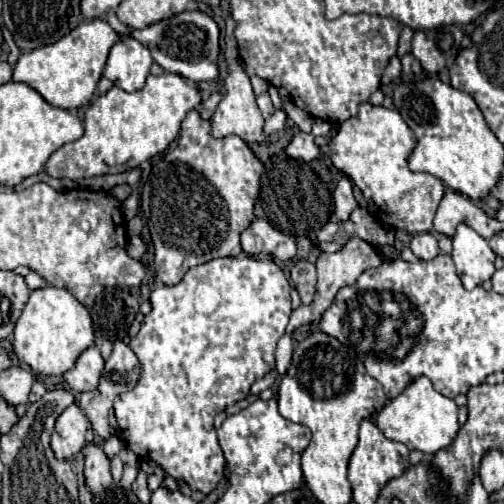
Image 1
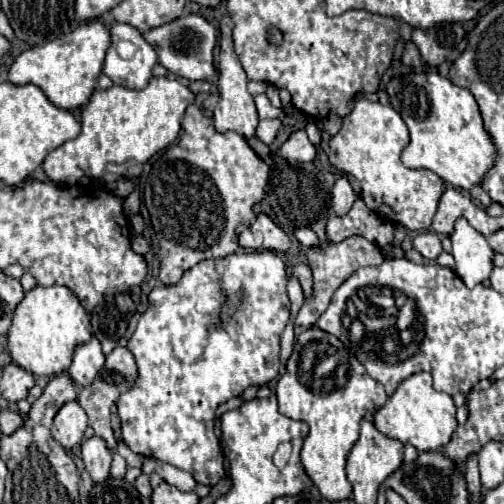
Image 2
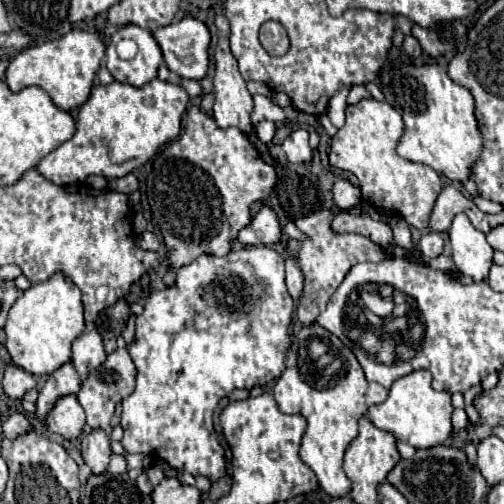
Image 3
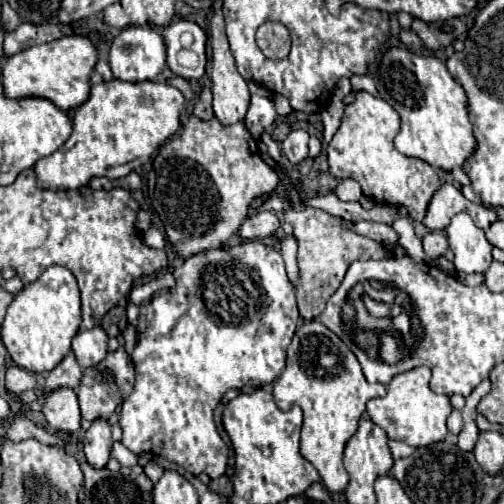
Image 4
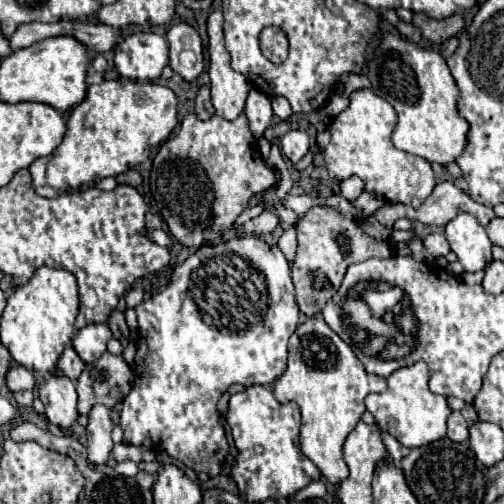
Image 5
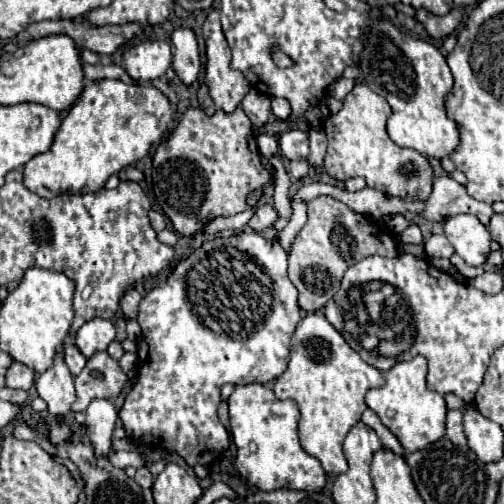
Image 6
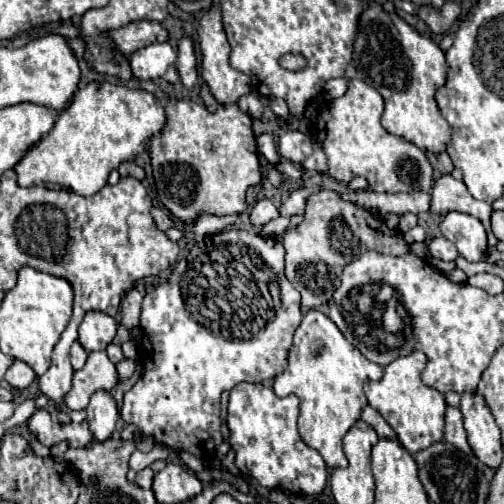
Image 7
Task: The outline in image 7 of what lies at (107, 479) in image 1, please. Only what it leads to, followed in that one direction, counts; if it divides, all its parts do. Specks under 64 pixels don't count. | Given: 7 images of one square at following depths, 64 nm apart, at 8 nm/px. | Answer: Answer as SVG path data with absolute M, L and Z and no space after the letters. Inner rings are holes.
M94 392L92 400L86 408L88 424L96 440L106 440L114 432L118 420L118 408L110 392Z

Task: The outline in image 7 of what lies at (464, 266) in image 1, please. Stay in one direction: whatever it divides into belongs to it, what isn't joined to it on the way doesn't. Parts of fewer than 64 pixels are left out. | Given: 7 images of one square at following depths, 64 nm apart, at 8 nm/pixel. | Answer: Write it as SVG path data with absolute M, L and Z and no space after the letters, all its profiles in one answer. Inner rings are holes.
M446 212L440 222L440 232L454 242L458 252L470 262L480 262L488 248L482 222L470 214Z

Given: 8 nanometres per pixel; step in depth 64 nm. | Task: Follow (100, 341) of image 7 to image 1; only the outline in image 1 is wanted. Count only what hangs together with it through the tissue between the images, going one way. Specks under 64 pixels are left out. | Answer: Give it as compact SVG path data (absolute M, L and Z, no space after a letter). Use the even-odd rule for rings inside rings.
M98 346L86 348L78 356L74 368L64 374L64 382L70 386L70 390L74 394L86 392L86 390L94 390L96 384L98 384L98 380L100 380L102 368L104 368L104 360L100 356Z

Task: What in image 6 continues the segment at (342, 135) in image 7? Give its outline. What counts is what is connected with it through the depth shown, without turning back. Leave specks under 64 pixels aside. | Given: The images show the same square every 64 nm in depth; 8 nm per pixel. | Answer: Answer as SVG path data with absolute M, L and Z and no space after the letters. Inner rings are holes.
M354 84L354 88L342 100L342 108L338 110L338 114L332 114L324 120L322 130L328 138L324 168L332 178L340 182L362 176L366 178L366 184L370 188L384 194L426 200L432 192L434 178L428 158L414 148L400 148L390 140L386 132L388 116L390 108L382 96L372 92L366 84Z

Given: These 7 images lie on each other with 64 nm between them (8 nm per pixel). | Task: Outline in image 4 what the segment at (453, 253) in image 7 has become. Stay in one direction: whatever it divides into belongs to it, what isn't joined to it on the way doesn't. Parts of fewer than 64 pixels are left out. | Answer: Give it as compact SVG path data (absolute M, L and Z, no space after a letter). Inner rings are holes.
M428 232L424 238L422 238L422 242L424 242L424 252L430 256L430 258L440 258L440 256L444 256L444 252L448 250L448 240L446 240L446 236L444 234L440 234L440 232Z

